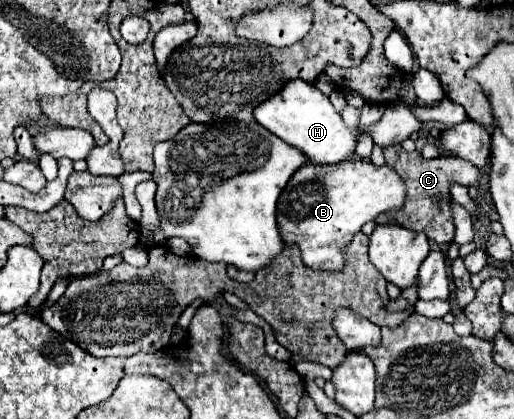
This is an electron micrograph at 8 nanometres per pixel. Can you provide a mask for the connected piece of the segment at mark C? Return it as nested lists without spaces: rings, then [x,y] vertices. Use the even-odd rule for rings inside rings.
[[[399,143],[389,145],[385,149],[385,161],[403,177],[403,181],[407,185],[407,201],[401,211],[391,211],[391,213],[379,215],[377,223],[387,223],[393,219],[397,225],[425,233],[435,243],[449,243],[455,233],[451,208],[447,205],[449,203],[449,199],[447,199],[449,197],[449,181],[457,181],[465,187],[473,187],[475,183],[479,183],[483,169],[477,169],[475,165],[469,165],[467,161],[461,161],[459,157],[423,159],[419,151],[407,153]]]

